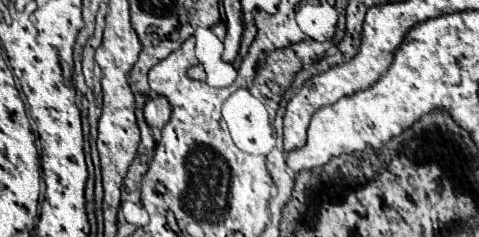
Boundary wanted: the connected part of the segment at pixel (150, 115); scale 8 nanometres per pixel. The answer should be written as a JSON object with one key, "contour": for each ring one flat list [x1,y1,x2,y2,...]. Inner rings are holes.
{"contour":[[156,96,156,98,146,102,144,120,148,122,148,126,152,126,156,130,162,130,166,126,168,118,170,118,170,104,166,102,164,96]]}

